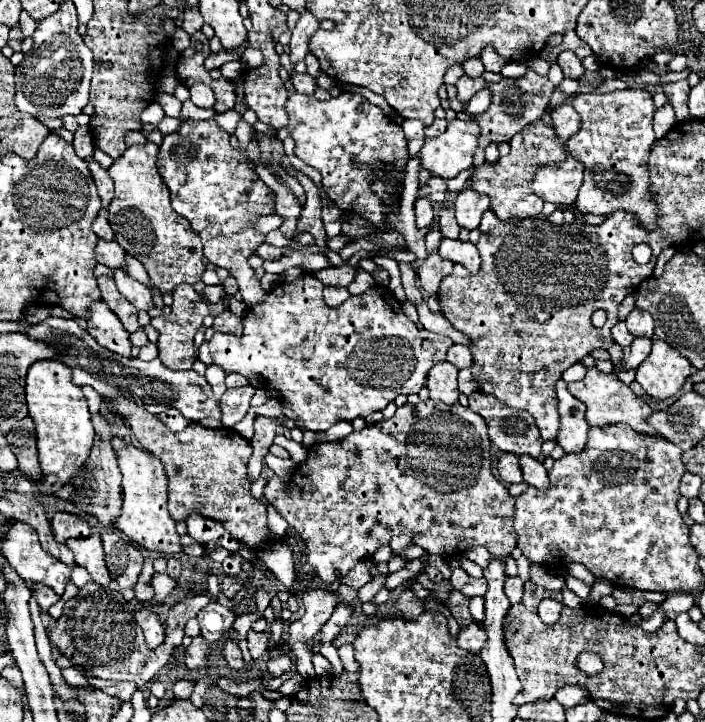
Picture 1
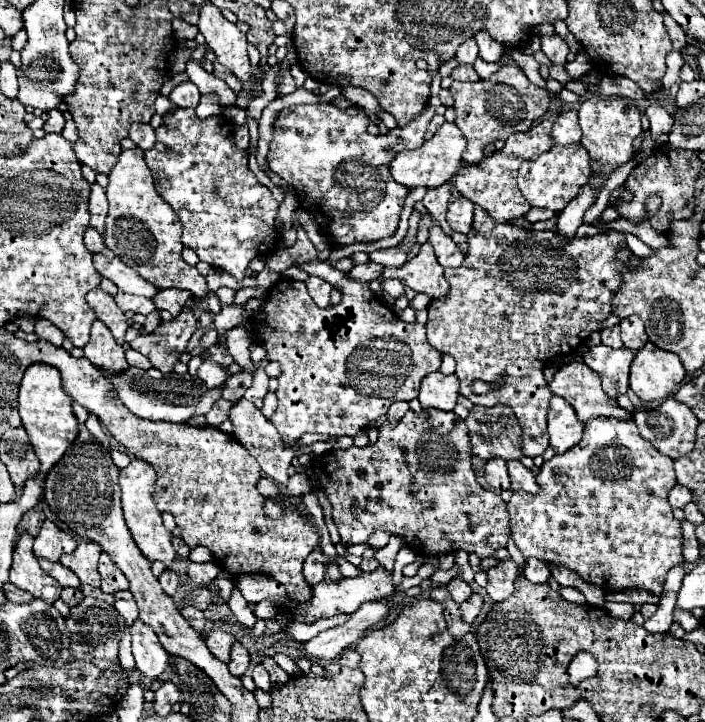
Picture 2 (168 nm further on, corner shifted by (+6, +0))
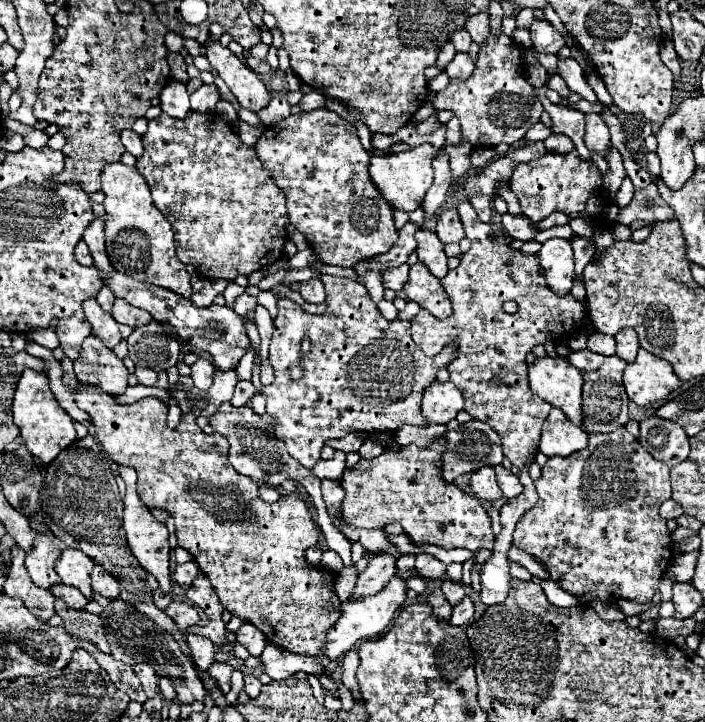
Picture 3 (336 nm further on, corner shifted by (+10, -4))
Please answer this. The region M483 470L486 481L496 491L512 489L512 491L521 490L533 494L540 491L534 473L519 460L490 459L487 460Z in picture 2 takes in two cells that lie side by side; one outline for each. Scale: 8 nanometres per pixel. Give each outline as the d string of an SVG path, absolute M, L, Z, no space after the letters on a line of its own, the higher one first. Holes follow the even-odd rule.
M500 458L487 460L483 468L486 481L496 491L511 489L510 474L507 471L507 461Z
M519 460L507 461L507 471L510 474L512 491L521 490L527 493L539 493L540 486L534 473L522 465Z

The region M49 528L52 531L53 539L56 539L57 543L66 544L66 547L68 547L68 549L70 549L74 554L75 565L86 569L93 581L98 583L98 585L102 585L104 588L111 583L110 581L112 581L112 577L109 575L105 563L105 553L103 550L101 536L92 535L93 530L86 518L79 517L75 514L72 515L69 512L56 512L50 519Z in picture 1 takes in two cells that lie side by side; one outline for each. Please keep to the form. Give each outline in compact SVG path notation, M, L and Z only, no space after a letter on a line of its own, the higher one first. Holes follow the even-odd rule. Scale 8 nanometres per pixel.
M54 513L50 519L49 528L53 539L57 543L65 543L68 539L81 539L90 537L93 530L86 518L71 513Z
M91 535L81 539L68 539L66 547L74 554L75 565L88 571L91 579L107 587L112 581L106 563L103 543L100 535Z

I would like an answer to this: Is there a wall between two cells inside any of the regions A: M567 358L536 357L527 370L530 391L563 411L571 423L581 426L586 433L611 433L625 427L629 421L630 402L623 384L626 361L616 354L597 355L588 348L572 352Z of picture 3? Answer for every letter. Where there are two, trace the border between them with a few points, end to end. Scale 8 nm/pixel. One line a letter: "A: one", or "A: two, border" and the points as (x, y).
A: two, border (567, 360), (579, 371), (583, 380), (580, 404), (581, 426)

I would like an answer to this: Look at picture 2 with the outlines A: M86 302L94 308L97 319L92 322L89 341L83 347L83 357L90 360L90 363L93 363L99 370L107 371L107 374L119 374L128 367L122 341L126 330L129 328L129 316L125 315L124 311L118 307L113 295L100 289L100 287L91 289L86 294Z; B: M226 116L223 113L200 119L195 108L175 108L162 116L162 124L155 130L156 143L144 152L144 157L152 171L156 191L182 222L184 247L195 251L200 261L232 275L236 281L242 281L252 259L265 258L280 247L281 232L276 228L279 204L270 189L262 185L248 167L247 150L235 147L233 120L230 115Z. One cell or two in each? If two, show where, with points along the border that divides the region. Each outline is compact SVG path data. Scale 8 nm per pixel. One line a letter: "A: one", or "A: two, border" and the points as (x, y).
A: two, border (97, 319), (109, 330), (121, 341)
B: one

